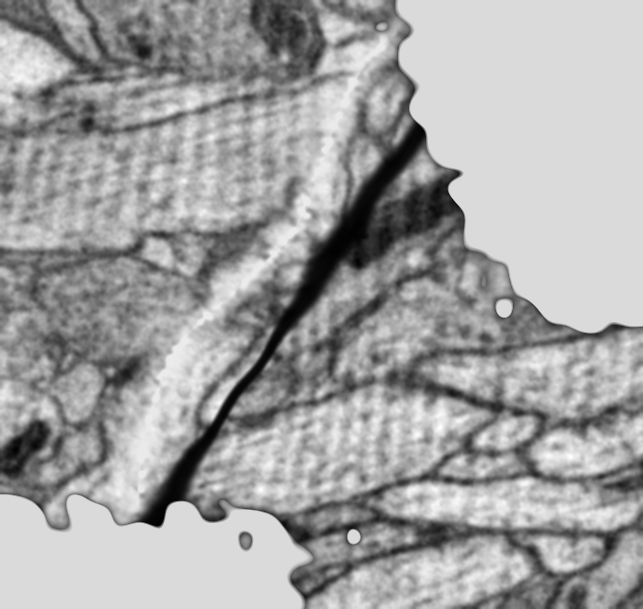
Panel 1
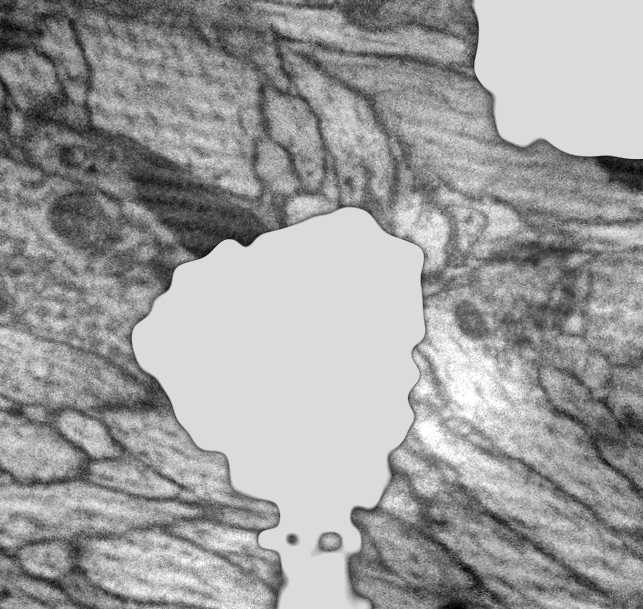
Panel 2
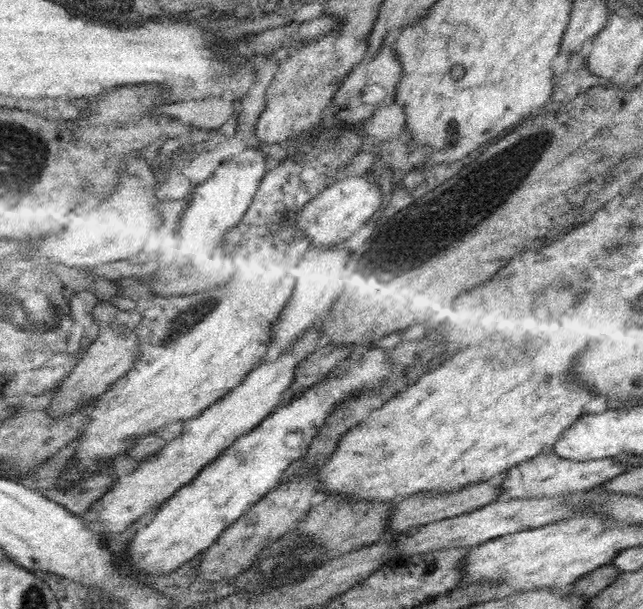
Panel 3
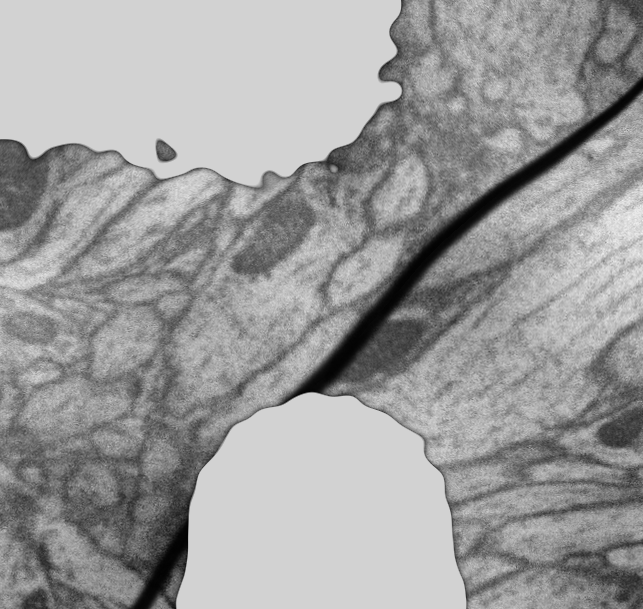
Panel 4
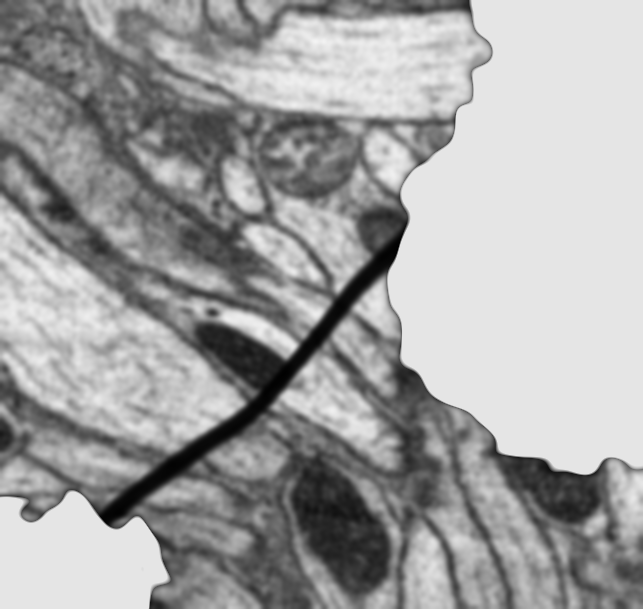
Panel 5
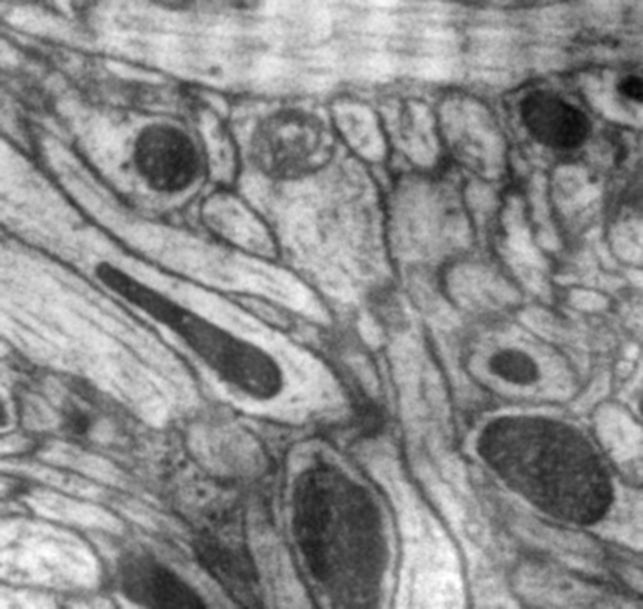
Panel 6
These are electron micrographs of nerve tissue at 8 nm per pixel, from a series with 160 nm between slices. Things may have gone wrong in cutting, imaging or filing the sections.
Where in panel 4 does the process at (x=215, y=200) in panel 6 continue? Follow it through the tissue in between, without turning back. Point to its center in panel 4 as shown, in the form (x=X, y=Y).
(x=353, y=281)

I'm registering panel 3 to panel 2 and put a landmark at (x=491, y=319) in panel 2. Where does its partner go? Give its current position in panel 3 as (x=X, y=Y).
(x=161, y=326)

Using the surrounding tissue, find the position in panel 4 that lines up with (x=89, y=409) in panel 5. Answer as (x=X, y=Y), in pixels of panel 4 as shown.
(x=539, y=408)

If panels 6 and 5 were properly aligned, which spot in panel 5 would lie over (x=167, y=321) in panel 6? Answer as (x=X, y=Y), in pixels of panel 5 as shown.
(x=181, y=325)

